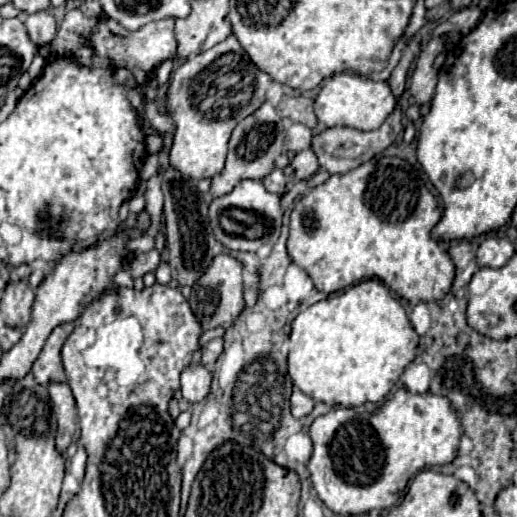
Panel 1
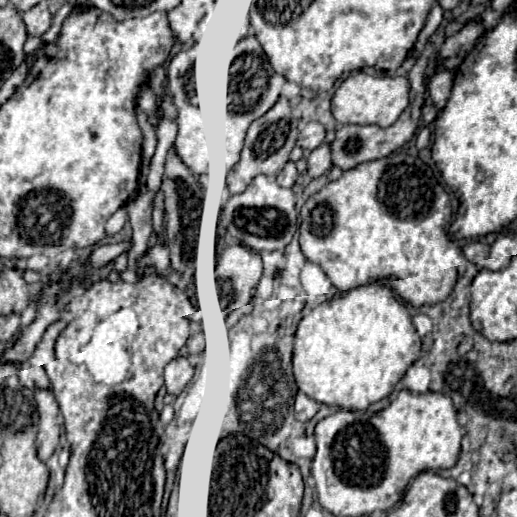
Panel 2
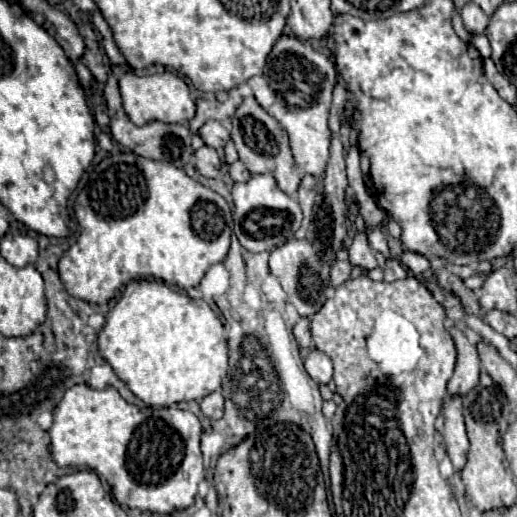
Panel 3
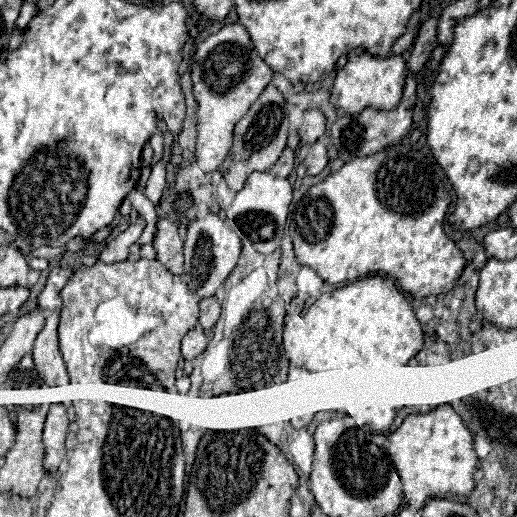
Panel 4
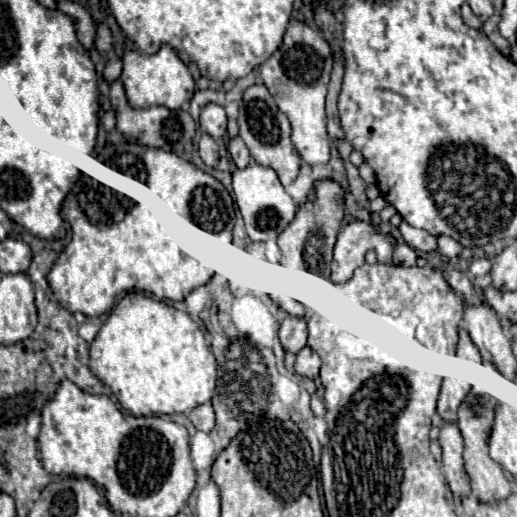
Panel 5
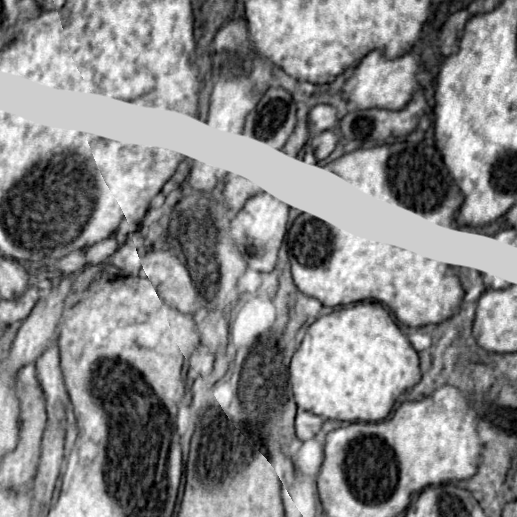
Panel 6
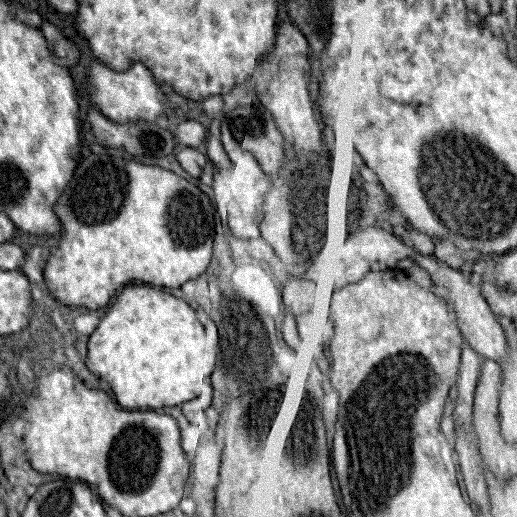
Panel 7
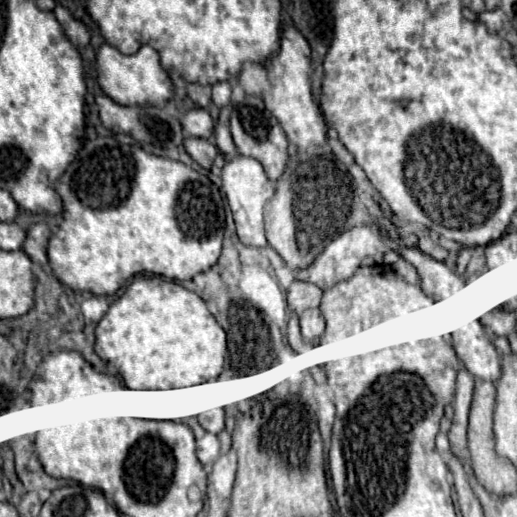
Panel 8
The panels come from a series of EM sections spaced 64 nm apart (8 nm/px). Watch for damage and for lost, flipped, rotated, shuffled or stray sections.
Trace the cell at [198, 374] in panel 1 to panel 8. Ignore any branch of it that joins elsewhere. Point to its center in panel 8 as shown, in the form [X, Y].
[313, 326]

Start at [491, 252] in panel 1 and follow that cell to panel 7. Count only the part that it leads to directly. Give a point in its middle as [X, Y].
[7, 257]

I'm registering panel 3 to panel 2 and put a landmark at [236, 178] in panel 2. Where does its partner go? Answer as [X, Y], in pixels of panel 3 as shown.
[293, 179]

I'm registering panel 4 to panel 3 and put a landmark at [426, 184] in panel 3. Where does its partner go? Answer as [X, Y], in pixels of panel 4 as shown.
[84, 163]

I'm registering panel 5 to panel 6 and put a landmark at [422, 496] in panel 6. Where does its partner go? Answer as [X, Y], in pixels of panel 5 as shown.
[93, 489]

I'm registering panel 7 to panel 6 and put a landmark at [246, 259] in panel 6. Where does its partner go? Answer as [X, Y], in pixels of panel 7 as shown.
[262, 227]

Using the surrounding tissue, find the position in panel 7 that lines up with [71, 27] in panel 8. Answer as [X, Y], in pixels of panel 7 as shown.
[59, 44]

